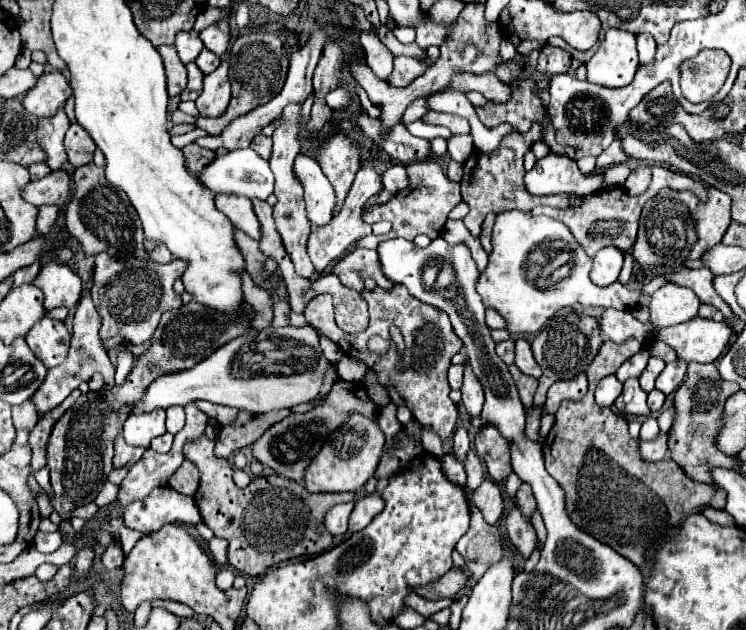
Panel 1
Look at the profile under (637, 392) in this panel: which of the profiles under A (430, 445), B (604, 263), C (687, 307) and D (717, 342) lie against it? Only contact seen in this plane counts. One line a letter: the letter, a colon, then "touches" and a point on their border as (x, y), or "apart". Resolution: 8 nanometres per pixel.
A: apart
B: apart
C: apart
D: apart

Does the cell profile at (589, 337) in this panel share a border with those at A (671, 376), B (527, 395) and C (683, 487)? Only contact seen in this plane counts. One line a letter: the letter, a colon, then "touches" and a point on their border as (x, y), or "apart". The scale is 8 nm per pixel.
A: apart
B: touches (534, 392)
C: touches (595, 357)

